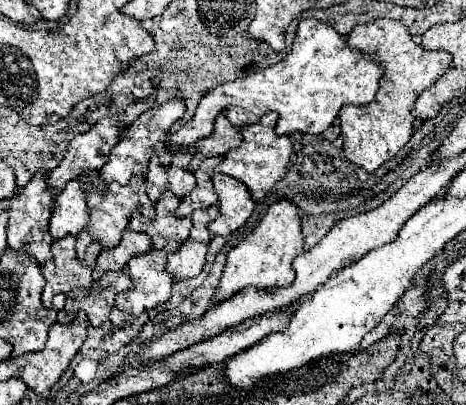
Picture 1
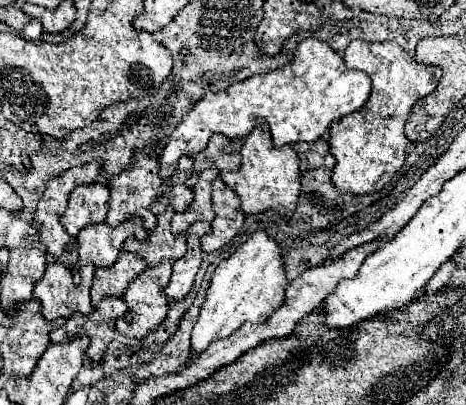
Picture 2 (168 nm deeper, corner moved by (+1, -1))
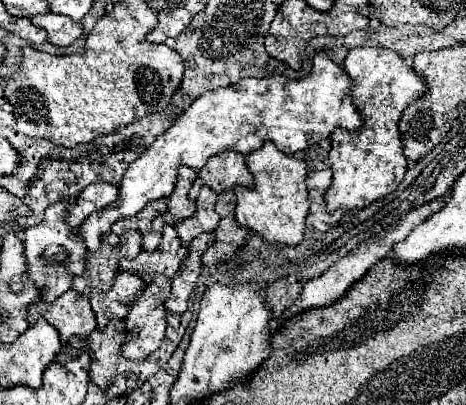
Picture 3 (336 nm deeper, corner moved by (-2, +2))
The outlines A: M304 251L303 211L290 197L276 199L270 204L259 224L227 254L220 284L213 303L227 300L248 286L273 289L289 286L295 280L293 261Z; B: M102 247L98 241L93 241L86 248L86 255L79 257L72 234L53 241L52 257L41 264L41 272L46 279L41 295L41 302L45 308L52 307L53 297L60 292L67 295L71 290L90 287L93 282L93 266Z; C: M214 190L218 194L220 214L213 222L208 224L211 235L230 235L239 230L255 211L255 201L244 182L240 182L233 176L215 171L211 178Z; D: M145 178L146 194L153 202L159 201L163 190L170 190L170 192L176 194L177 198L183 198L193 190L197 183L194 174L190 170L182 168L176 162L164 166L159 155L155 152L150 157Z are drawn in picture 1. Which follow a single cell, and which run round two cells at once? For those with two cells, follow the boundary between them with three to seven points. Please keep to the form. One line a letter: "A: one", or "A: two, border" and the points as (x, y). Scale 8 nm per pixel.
A: one
B: one
C: one
D: one

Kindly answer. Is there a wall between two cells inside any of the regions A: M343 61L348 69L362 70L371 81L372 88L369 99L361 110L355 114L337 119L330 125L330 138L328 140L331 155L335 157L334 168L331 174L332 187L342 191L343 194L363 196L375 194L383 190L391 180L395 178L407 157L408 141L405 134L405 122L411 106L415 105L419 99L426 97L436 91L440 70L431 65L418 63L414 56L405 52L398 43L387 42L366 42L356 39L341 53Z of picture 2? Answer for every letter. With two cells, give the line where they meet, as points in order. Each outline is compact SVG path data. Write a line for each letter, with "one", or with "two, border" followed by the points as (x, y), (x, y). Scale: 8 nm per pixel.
A: one

